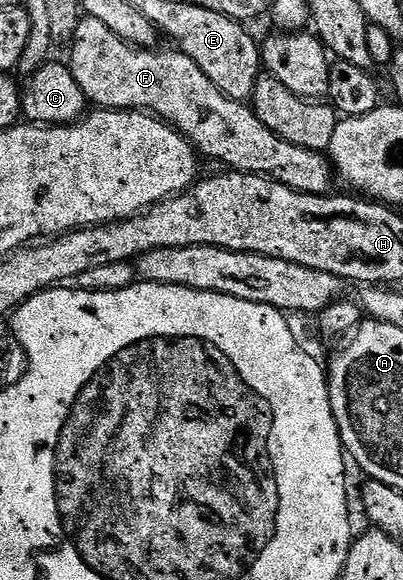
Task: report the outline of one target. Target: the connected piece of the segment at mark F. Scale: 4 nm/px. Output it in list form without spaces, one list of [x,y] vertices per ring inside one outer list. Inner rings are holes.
[[[89,17],[80,21],[72,40],[73,47],[68,66],[91,104],[116,111],[151,112],[177,127],[204,155],[206,153],[227,163],[230,171],[240,171],[244,175],[263,175],[265,179],[276,181],[304,195],[328,195],[335,190],[336,172],[323,152],[292,145],[272,133],[272,129],[264,126],[258,120],[257,114],[253,110],[248,111],[243,102],[229,99],[227,95],[220,93],[220,89],[216,89],[216,85],[212,85],[212,81],[204,77],[204,69],[200,69],[196,61],[192,61],[181,51],[143,49],[132,43],[125,43],[120,37],[116,37],[116,33],[112,33],[112,29],[108,29],[108,25]]]

